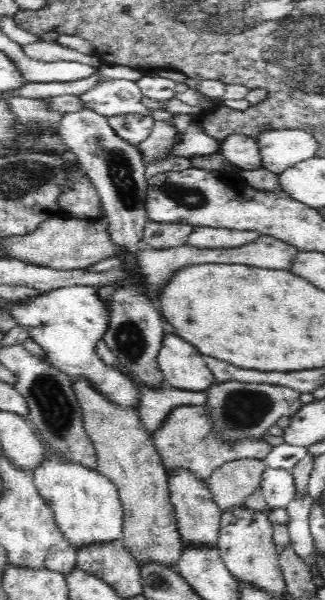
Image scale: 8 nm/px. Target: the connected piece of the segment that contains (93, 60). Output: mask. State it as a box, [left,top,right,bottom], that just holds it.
[24,41,104,68]

